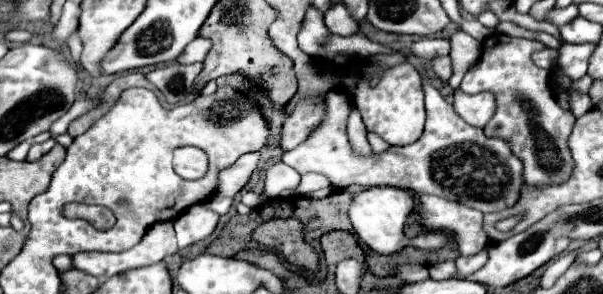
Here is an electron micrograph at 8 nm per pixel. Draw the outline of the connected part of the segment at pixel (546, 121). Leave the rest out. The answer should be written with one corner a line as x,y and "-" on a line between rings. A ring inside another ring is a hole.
494,34
484,42
480,60
464,78
464,92
472,94
472,90
490,90
496,96
498,108
494,118
484,126
484,134
490,138
502,138
510,144
514,156
524,164
524,182
534,186
568,180
574,162
566,140
576,122
574,114
560,108
556,102
550,84
550,70
538,68
530,58
530,54
540,48
544,48
540,42

